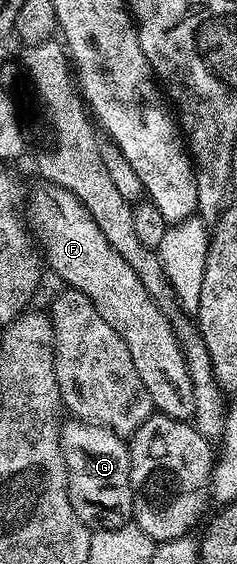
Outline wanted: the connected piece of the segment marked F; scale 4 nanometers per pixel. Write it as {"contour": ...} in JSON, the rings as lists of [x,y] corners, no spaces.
{"contour":[[[39,182],[27,204],[25,224],[41,249],[46,267],[51,267],[70,291],[85,294],[85,298],[97,306],[97,314],[121,334],[125,346],[129,346],[129,354],[133,354],[137,378],[141,378],[145,390],[149,390],[152,405],[164,416],[190,421],[193,390],[171,324],[153,298],[149,298],[145,286],[141,286],[141,278],[133,274],[129,262],[105,242],[105,234],[101,234],[97,222],[93,222],[93,214],[89,214],[69,190],[50,182]]]}

